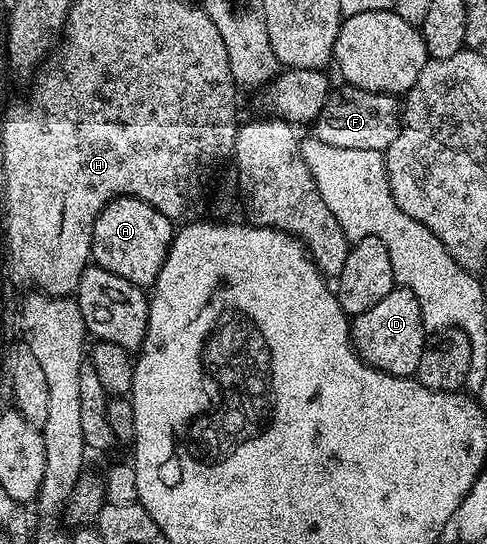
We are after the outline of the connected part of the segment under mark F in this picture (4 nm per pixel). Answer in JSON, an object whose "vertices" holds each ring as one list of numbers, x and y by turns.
{"vertices":[[348,84,342,87,342,90,334,89,327,104,323,104,323,112,319,112,315,123,315,136,335,148,385,151,401,131,402,99,396,94,367,92]]}

